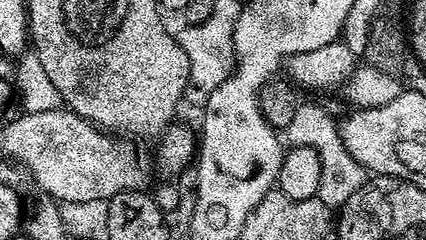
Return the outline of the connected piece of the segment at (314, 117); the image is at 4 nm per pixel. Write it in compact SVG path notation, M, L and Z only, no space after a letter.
M301 103L297 107L297 115L293 115L293 123L285 130L285 137L291 145L311 147L321 157L321 187L319 188L319 201L332 207L341 207L349 203L353 191L357 191L368 180L368 170L364 169L345 147L339 134L339 125L319 105Z

